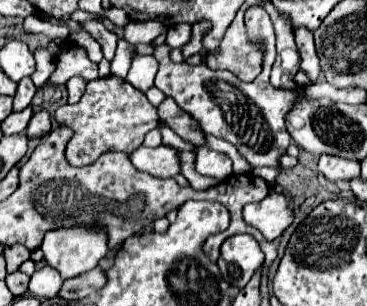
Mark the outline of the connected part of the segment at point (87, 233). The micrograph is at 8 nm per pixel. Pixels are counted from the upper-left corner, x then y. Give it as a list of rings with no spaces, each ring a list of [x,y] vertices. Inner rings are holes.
[[[59,229],[49,231],[41,245],[47,265],[59,271],[61,279],[71,279],[99,265],[109,253],[103,229]]]

